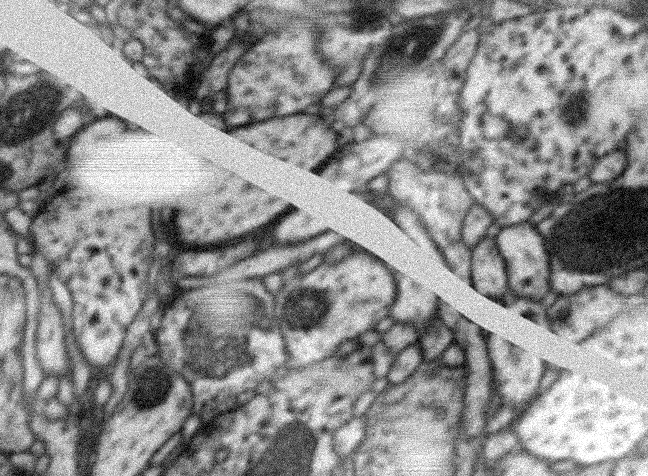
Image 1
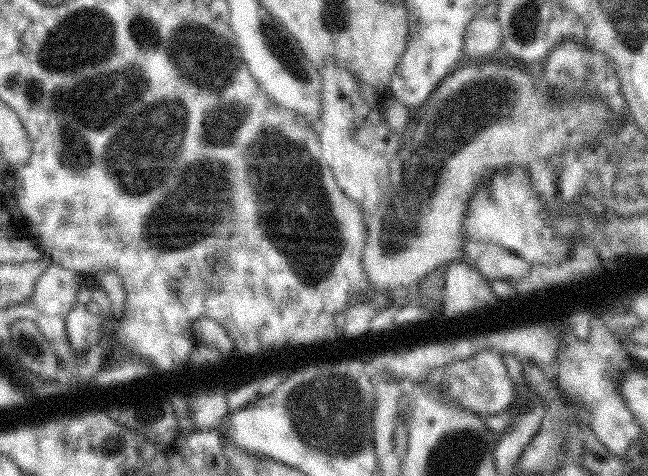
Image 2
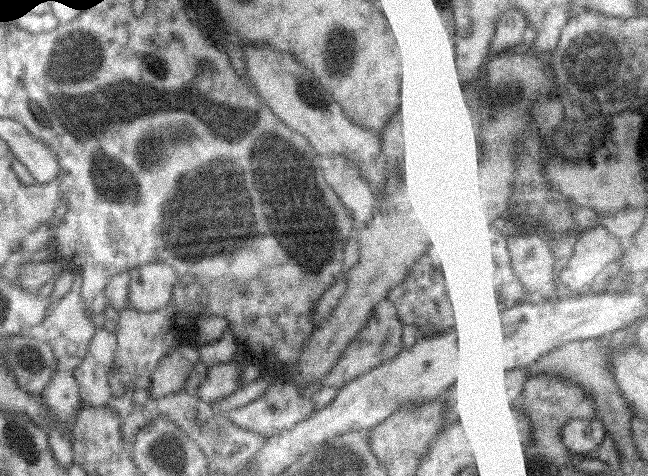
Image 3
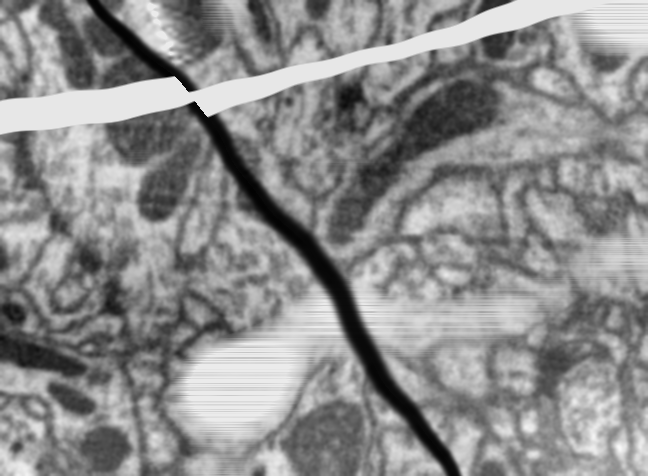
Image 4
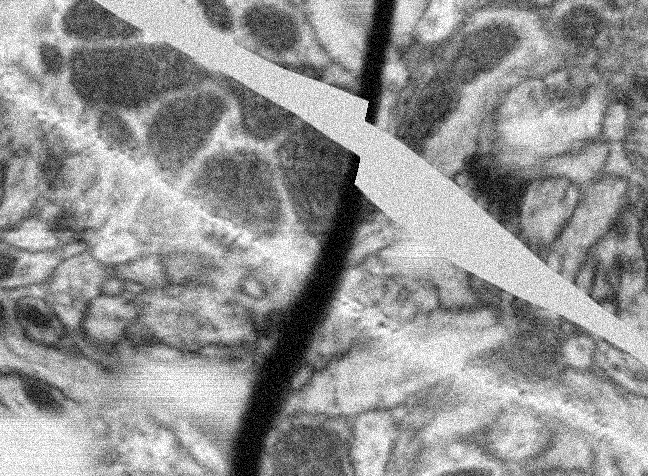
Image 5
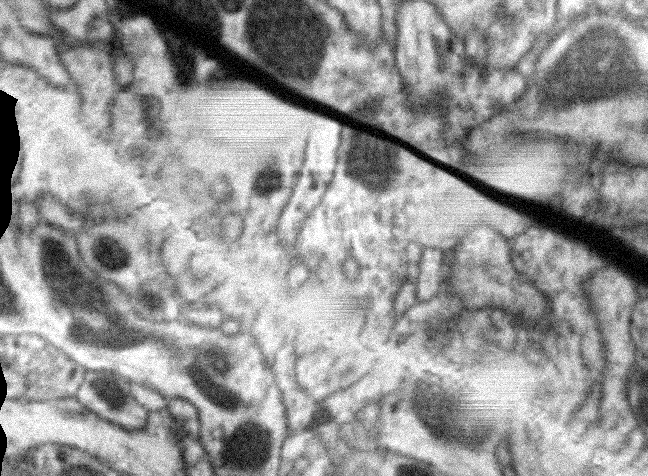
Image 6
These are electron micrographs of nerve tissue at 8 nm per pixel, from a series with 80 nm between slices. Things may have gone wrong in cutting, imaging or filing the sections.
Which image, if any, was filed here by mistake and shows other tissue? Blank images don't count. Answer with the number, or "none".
1

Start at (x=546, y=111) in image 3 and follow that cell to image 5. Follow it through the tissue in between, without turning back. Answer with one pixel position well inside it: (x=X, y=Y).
(x=566, y=126)

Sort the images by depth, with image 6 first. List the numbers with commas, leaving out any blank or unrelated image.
6, 4, 2, 5, 3

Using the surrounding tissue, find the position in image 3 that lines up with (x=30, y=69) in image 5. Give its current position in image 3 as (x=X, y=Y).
(x=23, y=122)

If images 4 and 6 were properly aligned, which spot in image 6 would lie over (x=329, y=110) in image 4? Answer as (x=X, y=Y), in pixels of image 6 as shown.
(x=451, y=75)

